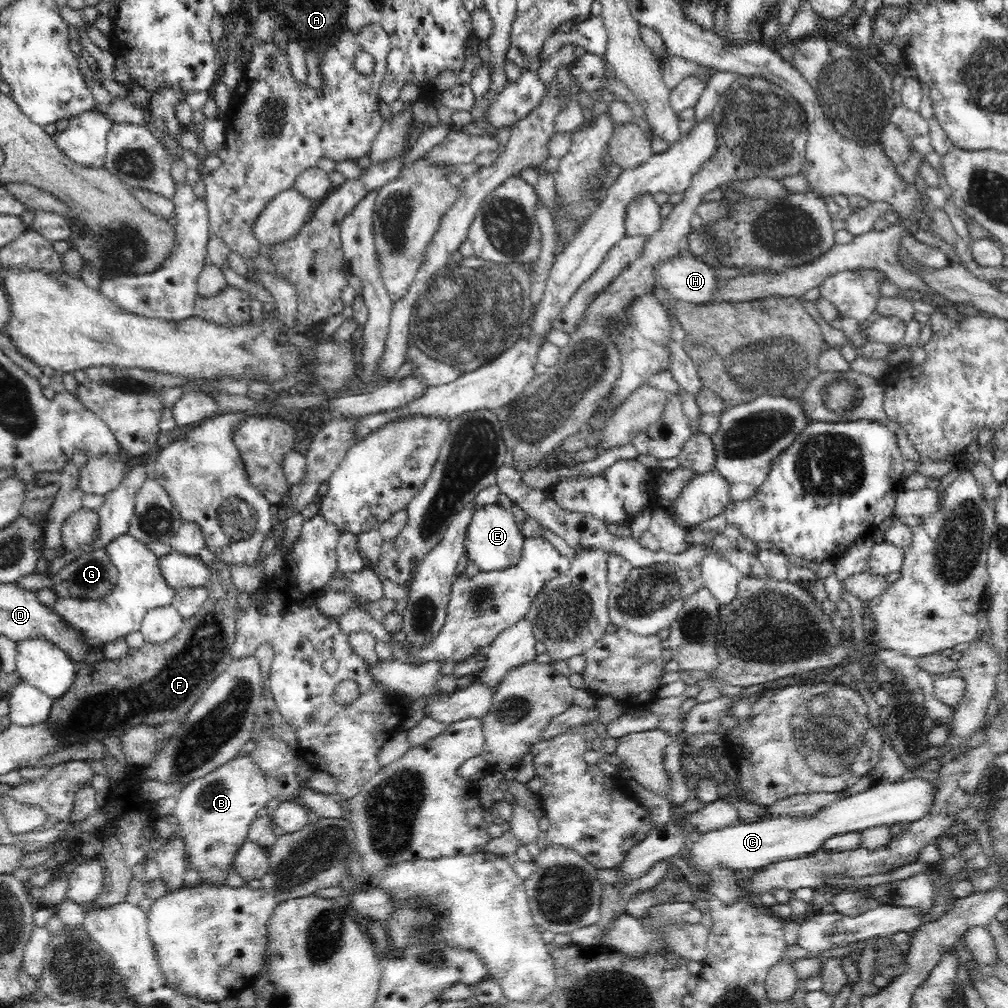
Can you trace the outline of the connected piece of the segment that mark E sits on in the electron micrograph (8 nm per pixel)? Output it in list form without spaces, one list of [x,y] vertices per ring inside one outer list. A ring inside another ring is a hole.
[[[488,504],[474,511],[464,542],[464,552],[468,561],[475,562],[480,571],[492,572],[515,565],[520,560],[524,542],[525,536],[518,528],[512,511],[499,504]]]

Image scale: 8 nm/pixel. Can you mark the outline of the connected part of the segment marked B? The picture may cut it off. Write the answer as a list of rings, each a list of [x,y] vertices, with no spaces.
[[[252,752],[244,754],[244,756],[238,754],[203,777],[191,780],[176,796],[178,802],[171,816],[178,819],[176,833],[184,840],[188,863],[199,871],[200,879],[205,884],[222,886],[228,878],[230,866],[232,866],[238,850],[248,840],[248,832],[257,818],[257,812],[261,808],[267,807],[271,799],[264,773],[256,765]]]

